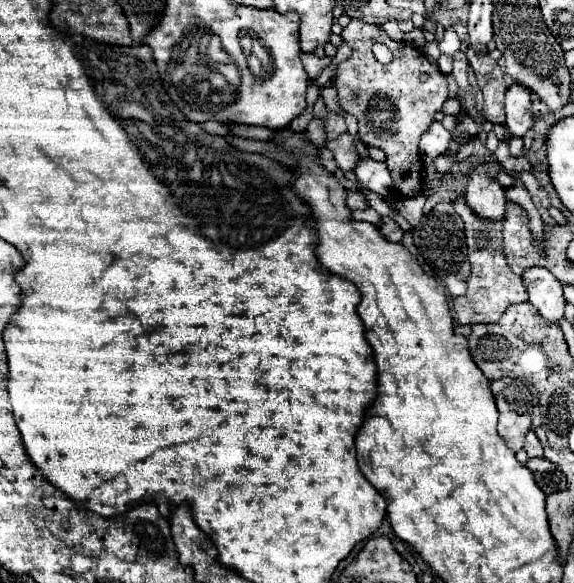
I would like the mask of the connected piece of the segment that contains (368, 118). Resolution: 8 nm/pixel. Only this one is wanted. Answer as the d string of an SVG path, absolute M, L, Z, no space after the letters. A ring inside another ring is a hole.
M352 18L350 24L344 28L342 32L342 40L352 48L352 56L344 62L340 62L334 70L334 88L338 92L338 104L346 114L356 116L358 120L358 136L362 142L366 142L368 146L376 146L380 150L386 152L386 164L388 170L392 174L392 180L396 182L396 192L412 198L422 190L420 178L422 178L422 158L418 152L418 140L420 134L434 122L434 114L442 108L442 104L448 98L448 90L446 90L446 82L442 72L430 64L430 60L424 56L422 50L412 48L404 42L394 42L392 38L386 36L386 32L378 26L372 26L368 22L358 22L358 18ZM376 42L382 42L390 48L390 52L394 54L390 64L380 64L374 54L372 54L372 46Z

